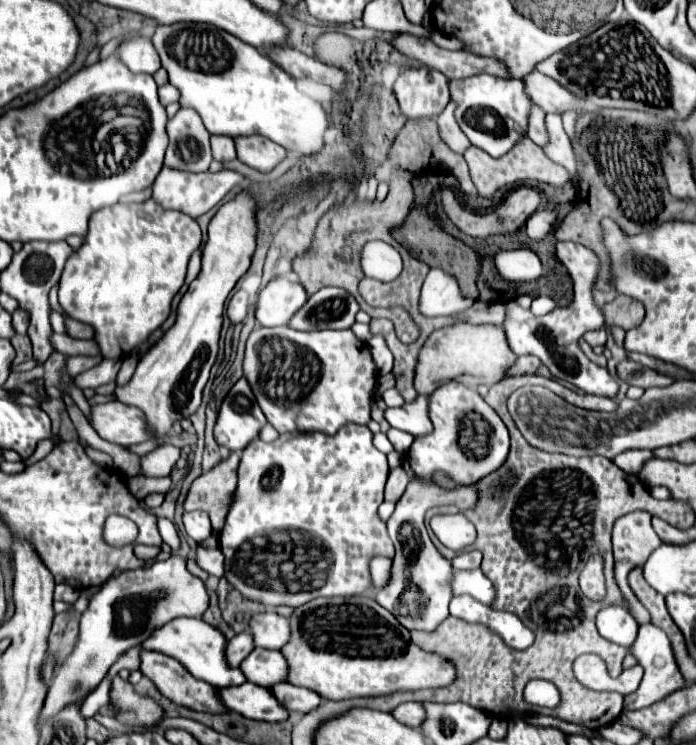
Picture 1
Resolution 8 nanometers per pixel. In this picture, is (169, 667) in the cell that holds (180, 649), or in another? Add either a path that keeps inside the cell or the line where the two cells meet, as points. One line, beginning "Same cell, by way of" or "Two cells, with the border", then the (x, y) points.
Two cells, with the border (143, 650), (161, 652), (166, 654), (166, 656), (176, 658), (192, 676), (218, 688)

